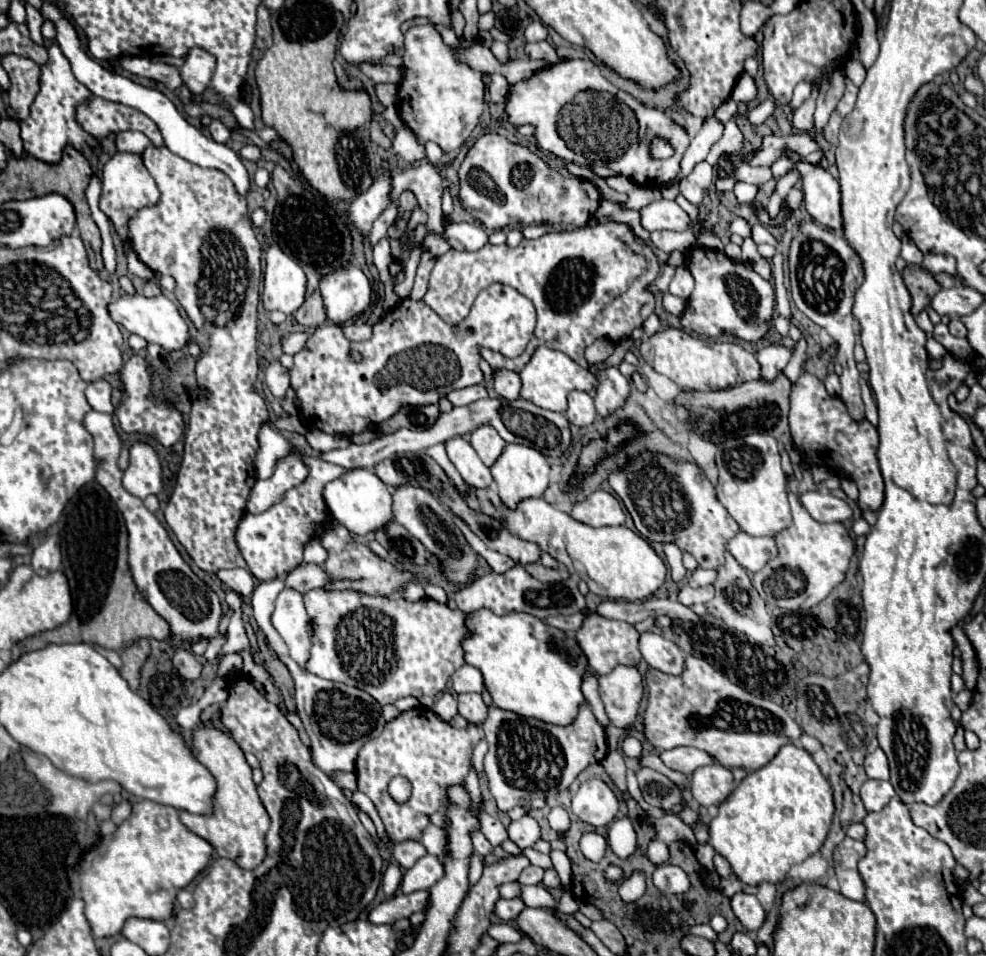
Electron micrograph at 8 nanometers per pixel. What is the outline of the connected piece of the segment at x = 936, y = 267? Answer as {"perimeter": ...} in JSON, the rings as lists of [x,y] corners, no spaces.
{"perimeter":[[[925,252],[925,256],[923,256],[923,268],[929,270],[931,274],[949,272],[951,276],[957,276],[957,270],[955,270],[955,258],[949,256],[949,254]]]}

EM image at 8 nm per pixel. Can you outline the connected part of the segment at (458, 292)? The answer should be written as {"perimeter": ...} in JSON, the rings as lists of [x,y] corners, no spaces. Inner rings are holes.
{"perimeter":[[[591,218],[581,228],[549,232],[535,240],[523,240],[517,248],[509,248],[507,244],[485,244],[477,252],[459,252],[451,248],[447,254],[437,258],[423,302],[431,306],[443,322],[457,326],[467,318],[477,294],[483,288],[495,282],[509,284],[527,296],[537,308],[537,326],[533,334],[535,338],[525,348],[525,352],[513,360],[505,358],[501,352],[481,348],[479,352],[491,364],[491,368],[497,370],[505,366],[507,370],[519,372],[531,358],[531,346],[557,348],[587,368],[589,364],[583,360],[583,350],[593,344],[595,338],[605,336],[613,342],[627,338],[635,328],[643,324],[655,306],[655,296],[643,288],[643,280],[639,280],[639,276],[649,268],[647,258],[629,250],[627,242],[615,236],[615,228],[617,232],[631,232],[627,234],[627,241],[637,240],[637,236],[626,224],[615,220],[601,224],[597,218]],[[629,282],[633,282],[633,286],[629,286]]]}

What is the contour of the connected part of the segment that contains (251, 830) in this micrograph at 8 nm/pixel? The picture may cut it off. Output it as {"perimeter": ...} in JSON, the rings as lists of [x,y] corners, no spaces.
{"perimeter":[[[207,720],[199,722],[193,732],[193,752],[195,758],[213,774],[217,790],[213,796],[211,814],[191,814],[181,810],[181,822],[197,836],[209,840],[219,856],[235,860],[245,870],[253,870],[265,858],[265,834],[269,830],[269,816],[259,802],[255,784],[251,780],[251,766],[247,764],[243,750],[225,730],[217,728],[213,720]]]}

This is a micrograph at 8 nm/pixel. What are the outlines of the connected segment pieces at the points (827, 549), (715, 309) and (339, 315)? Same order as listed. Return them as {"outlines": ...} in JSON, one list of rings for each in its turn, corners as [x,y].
{"outlines":[[[[789,494],[793,522],[789,528],[777,532],[777,554],[753,576],[753,588],[767,604],[793,610],[809,610],[823,602],[829,592],[839,586],[849,570],[853,556],[853,538],[841,522],[821,524],[809,516],[809,512],[797,502],[797,494]]],[[[693,248],[687,254],[687,268],[695,278],[695,290],[687,302],[687,310],[681,316],[685,330],[707,336],[737,336],[741,340],[755,342],[769,330],[769,320],[775,306],[773,284],[751,270],[745,262],[735,262],[723,252]]],[[[349,264],[347,268],[321,278],[321,296],[329,320],[341,324],[369,306],[371,286],[359,268]]]]}

